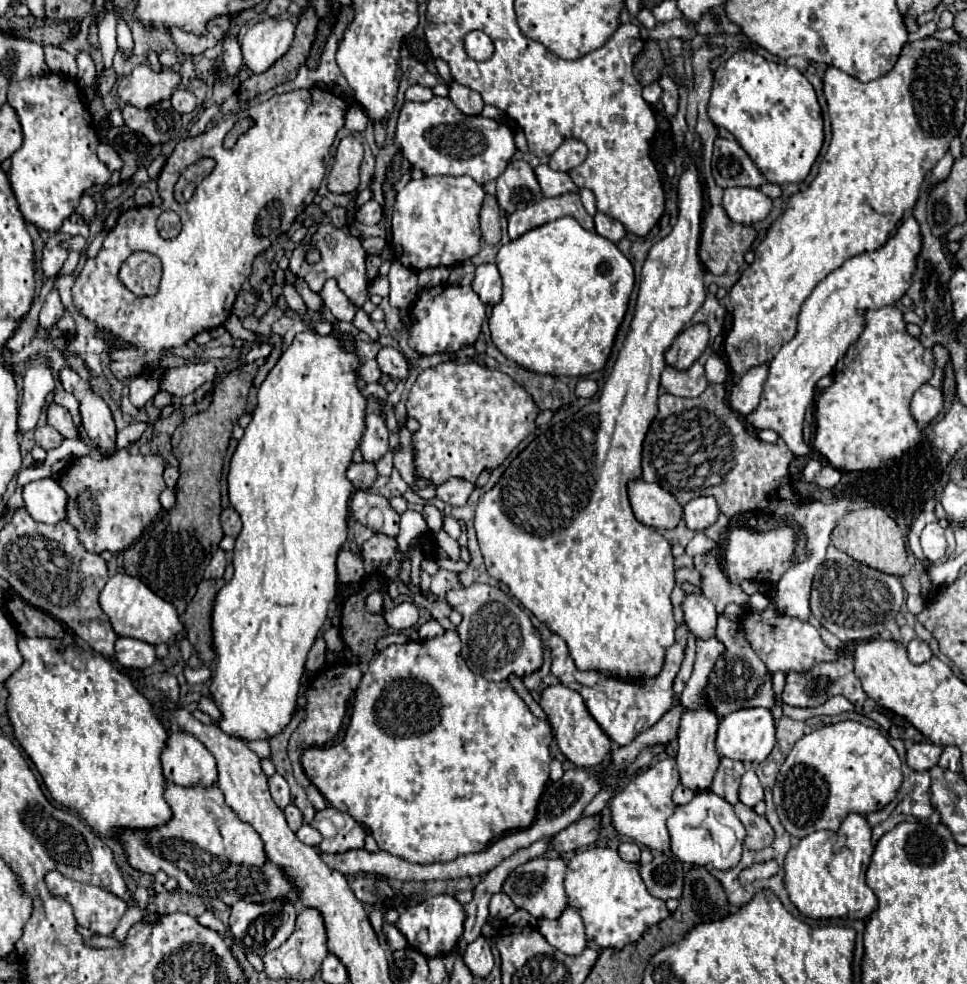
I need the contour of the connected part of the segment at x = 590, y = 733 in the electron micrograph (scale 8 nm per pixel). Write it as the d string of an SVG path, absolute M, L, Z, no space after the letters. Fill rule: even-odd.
M563 684L549 686L549 688L545 688L541 692L539 706L547 714L547 720L549 720L551 728L553 728L553 734L555 734L555 740L557 740L557 748L577 768L597 766L607 756L607 752L611 750L611 740L603 734L599 724L591 718L591 714L585 708L583 698L575 690L569 690Z

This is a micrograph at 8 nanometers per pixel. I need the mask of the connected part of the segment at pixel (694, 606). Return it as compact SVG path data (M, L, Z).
M685 594L685 600L681 604L685 622L689 630L697 638L709 638L715 634L717 626L717 610L715 604L703 596L703 594Z

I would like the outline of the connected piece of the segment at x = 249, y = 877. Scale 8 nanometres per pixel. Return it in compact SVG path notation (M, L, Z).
M165 782L165 800L169 808L173 810L171 820L157 828L121 828L117 830L117 842L123 846L127 854L127 862L131 868L155 874L163 870L167 876L173 876L179 882L179 888L197 894L203 898L219 898L227 906L237 904L241 898L247 898L249 902L267 902L277 898L295 898L295 888L285 878L285 874L273 866L265 852L263 842L259 834L253 830L253 826L241 822L237 814L223 802L223 792L217 786L177 786L173 782Z

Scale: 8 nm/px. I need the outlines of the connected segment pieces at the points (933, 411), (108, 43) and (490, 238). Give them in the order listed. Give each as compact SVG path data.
M923 384L911 400L911 414L921 426L933 422L941 412L941 408L943 408L943 392L939 388L933 388L931 384Z
M105 14L103 22L99 24L99 46L101 46L101 52L103 52L103 66L105 66L105 70L111 68L113 54L117 52L115 24L117 24L117 16L115 14Z
M487 194L483 208L481 208L481 236L487 244L497 244L501 240L501 226L499 226L499 206L495 196Z

